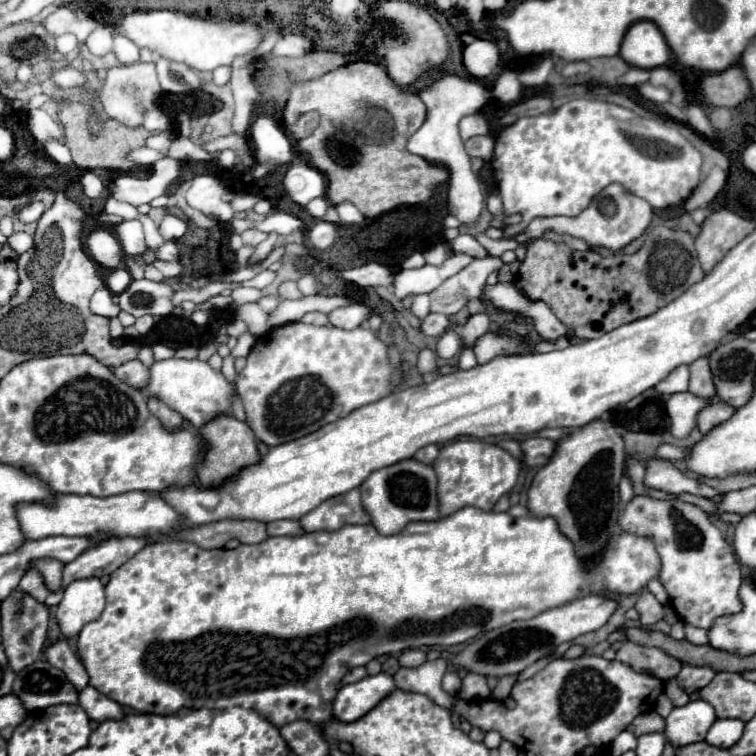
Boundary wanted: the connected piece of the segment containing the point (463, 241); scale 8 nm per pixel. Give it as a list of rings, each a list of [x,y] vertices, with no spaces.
[[[459,234],[457,238],[449,240],[449,246],[455,252],[465,252],[465,254],[475,256],[475,258],[485,258],[487,256],[487,250],[471,234]]]

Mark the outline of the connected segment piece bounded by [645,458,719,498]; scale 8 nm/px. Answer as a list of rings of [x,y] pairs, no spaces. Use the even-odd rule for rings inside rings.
[[[651,458],[649,466],[647,466],[647,474],[645,474],[645,486],[647,488],[657,488],[657,490],[665,490],[671,494],[681,494],[681,492],[689,492],[695,496],[703,496],[703,498],[715,498],[719,496],[719,492],[707,484],[703,484],[701,480],[689,478],[683,472],[679,472],[677,468],[673,468],[669,462]]]

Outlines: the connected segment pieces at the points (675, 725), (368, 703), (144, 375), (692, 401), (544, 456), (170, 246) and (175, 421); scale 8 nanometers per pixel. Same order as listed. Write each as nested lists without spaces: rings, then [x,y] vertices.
[[[693,700],[681,708],[673,708],[665,718],[665,738],[673,748],[703,742],[707,730],[717,720],[715,710],[705,700]]]
[[[383,672],[377,676],[367,676],[353,684],[345,684],[343,688],[339,688],[333,700],[333,718],[345,724],[355,722],[393,690],[393,678]]]
[[[131,360],[131,362],[125,362],[123,366],[117,366],[113,370],[113,374],[121,382],[127,382],[129,386],[135,386],[135,388],[143,388],[147,384],[147,378],[149,378],[147,366],[143,366],[139,360]]]
[[[691,392],[671,394],[665,402],[665,410],[671,418],[671,434],[677,436],[677,438],[685,438],[695,428],[697,412],[713,400],[719,400],[719,398],[713,396],[709,400],[703,400],[699,396],[693,396]]]
[[[531,436],[521,442],[521,448],[525,452],[525,464],[533,468],[541,468],[551,460],[551,454],[555,454],[555,440],[541,438],[541,436]]]
[[[165,242],[155,250],[155,256],[161,260],[177,260],[177,246],[175,242]]]
[[[155,398],[149,400],[149,412],[161,422],[163,428],[167,428],[171,432],[175,432],[175,430],[179,430],[183,426],[181,414],[175,412],[175,410],[171,410],[167,404],[163,404],[163,402],[155,400]]]

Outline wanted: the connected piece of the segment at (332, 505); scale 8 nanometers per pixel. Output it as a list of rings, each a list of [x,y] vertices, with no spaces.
[[[357,488],[321,502],[315,510],[299,518],[299,524],[305,532],[339,530],[345,524],[367,524],[367,522],[369,516],[361,508],[361,494]]]

